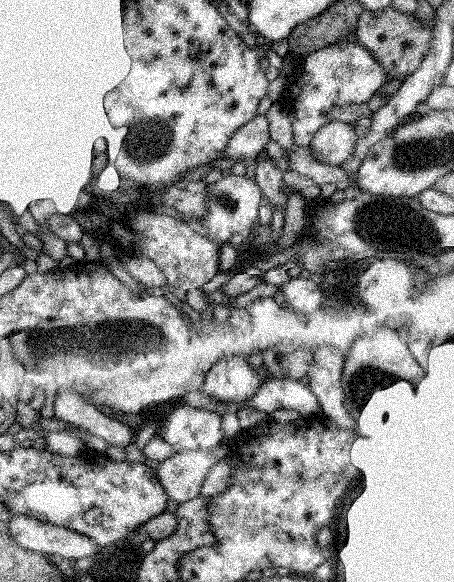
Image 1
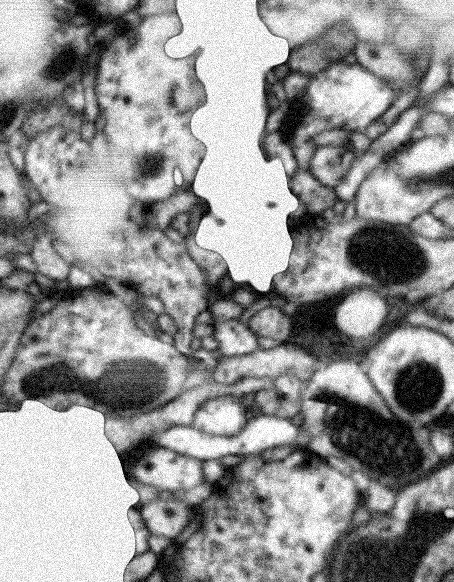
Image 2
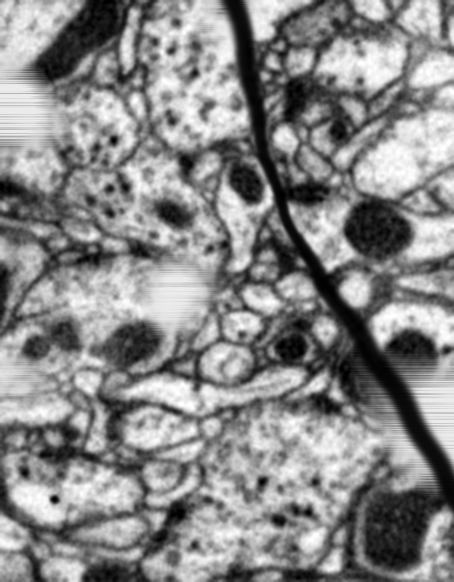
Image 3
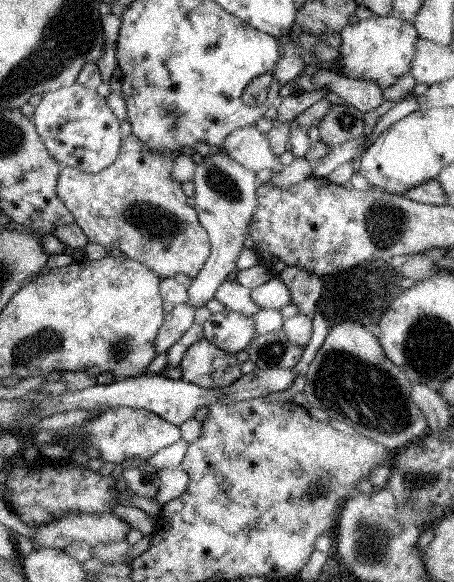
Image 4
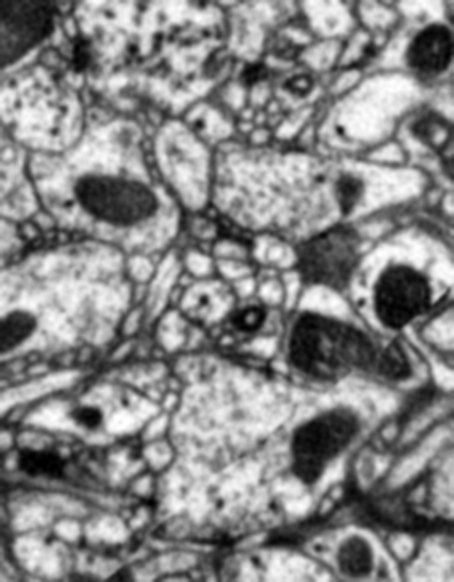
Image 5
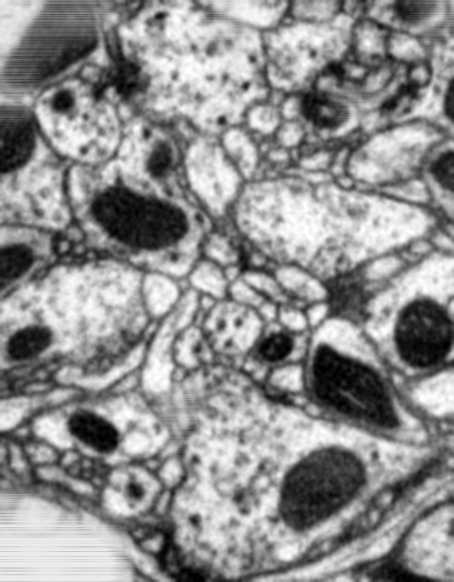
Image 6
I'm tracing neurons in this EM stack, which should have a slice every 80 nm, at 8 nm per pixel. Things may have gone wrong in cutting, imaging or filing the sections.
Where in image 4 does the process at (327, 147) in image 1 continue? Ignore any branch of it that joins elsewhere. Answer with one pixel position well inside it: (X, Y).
(345, 122)

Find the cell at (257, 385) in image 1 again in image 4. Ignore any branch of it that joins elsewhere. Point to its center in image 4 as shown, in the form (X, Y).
(205, 365)

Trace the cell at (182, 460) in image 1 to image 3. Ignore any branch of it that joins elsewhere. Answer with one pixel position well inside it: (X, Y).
(161, 476)

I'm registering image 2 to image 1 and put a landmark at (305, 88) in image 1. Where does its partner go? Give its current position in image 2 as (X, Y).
(307, 115)

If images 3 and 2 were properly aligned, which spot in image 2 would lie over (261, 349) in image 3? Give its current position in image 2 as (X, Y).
(253, 394)

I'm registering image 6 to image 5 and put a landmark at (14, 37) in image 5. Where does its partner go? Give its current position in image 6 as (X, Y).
(58, 50)

